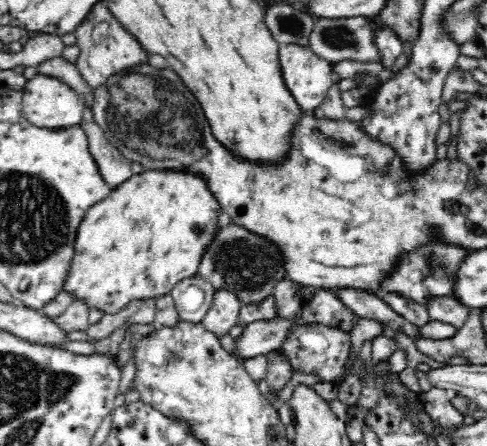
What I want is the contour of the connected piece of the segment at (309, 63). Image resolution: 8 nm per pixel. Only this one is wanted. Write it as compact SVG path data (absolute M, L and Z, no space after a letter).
M285 44L278 49L279 68L282 78L295 104L303 112L313 112L324 102L326 94L333 84L332 64L325 58L314 54L308 45Z

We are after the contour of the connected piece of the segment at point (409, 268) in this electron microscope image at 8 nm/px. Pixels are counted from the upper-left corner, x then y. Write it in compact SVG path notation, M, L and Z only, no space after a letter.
M430 244L426 248L420 248L418 252L412 252L412 254L402 258L400 266L396 268L396 274L392 274L390 278L386 278L382 282L382 289L400 293L401 298L418 301L418 303L424 303L424 305L430 295L453 297L453 294L451 294L451 280L462 257L470 252L471 250L465 248L442 244Z

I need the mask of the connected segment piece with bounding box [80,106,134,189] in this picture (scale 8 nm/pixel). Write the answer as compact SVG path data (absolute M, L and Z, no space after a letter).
M85 106L82 110L82 119L80 128L86 132L88 136L88 150L94 158L94 162L100 170L102 178L106 184L116 189L118 185L130 180L134 176L130 161L124 157L114 146L108 142L105 134L102 134L102 129L94 122L91 116L91 108Z

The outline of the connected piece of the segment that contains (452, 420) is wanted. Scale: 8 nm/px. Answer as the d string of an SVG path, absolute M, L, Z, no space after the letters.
M433 388L430 393L420 393L421 403L433 420L442 426L462 426L463 416L452 406L456 398L453 391L444 391Z

